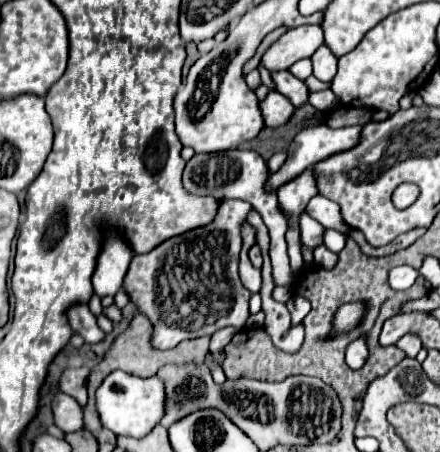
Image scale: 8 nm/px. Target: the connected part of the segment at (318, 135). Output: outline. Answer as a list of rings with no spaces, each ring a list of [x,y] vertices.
[[[321,124],[321,126],[313,126],[313,128],[301,130],[301,132],[293,138],[293,142],[289,144],[285,164],[281,166],[279,172],[271,174],[267,186],[273,188],[273,190],[277,190],[281,184],[285,184],[285,182],[293,180],[295,176],[299,176],[305,168],[309,168],[309,166],[313,166],[313,164],[317,164],[317,162],[321,162],[321,160],[333,156],[333,154],[347,152],[347,150],[355,148],[355,144],[359,142],[359,136],[361,136],[361,128],[363,128],[363,126],[357,124],[357,126],[347,126],[347,128],[337,128],[337,130],[333,130],[333,128],[329,128],[327,124]]]

